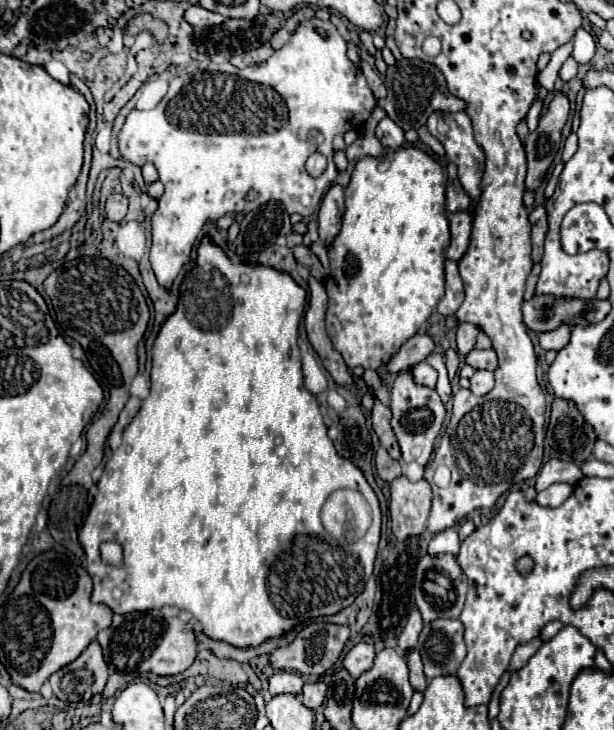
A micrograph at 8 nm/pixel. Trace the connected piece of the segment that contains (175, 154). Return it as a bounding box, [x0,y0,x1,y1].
[117,18,377,290]

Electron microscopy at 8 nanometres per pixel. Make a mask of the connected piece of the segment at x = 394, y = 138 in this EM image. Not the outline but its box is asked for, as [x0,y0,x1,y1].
[375,118,405,150]

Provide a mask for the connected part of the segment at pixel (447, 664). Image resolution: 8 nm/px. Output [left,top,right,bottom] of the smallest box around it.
[419,620,467,680]

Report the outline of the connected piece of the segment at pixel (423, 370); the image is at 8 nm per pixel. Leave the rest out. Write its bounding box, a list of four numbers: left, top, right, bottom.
[411,362,437,388]

